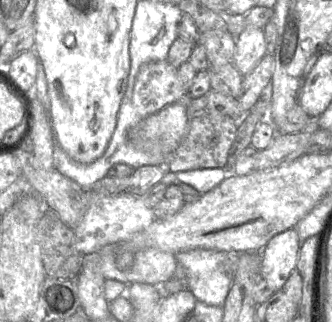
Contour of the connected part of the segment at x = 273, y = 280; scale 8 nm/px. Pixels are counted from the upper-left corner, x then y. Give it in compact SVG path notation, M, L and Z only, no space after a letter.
M295 228L275 235L261 250L261 276L276 293L296 268L301 240Z

